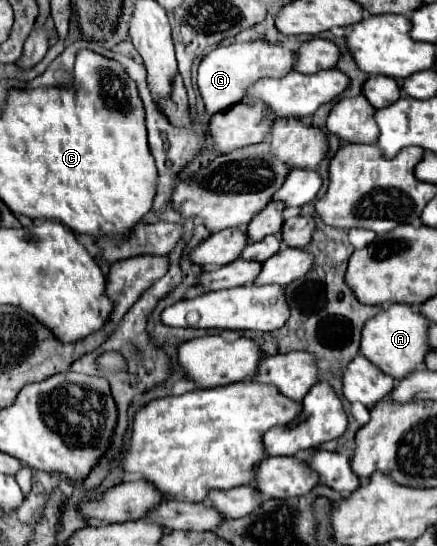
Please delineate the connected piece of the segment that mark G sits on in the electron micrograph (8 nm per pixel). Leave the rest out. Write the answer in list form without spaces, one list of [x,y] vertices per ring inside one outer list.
[[[255,40],[255,42],[241,42],[241,44],[229,44],[229,46],[219,46],[213,52],[209,52],[201,64],[199,64],[199,92],[203,96],[205,108],[209,114],[221,112],[231,108],[233,104],[241,102],[247,94],[247,88],[255,84],[259,78],[281,78],[293,72],[295,66],[295,52],[269,44],[265,40]]]

